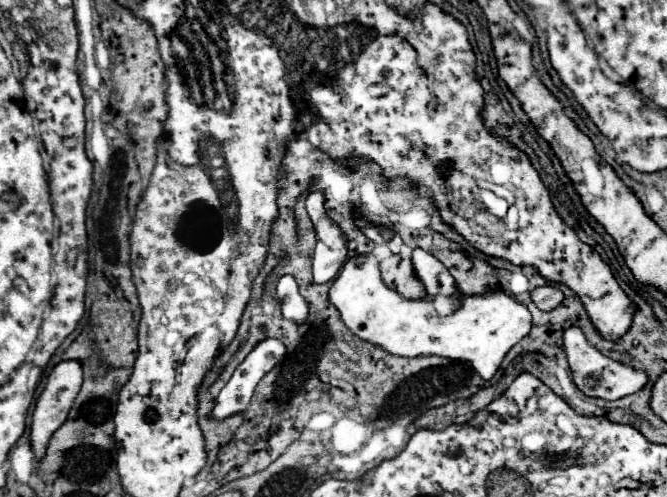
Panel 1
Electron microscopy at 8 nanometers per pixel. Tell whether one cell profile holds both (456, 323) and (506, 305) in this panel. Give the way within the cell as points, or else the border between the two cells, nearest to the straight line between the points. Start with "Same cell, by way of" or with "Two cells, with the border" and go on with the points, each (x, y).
Same cell, by way of (474, 330)

